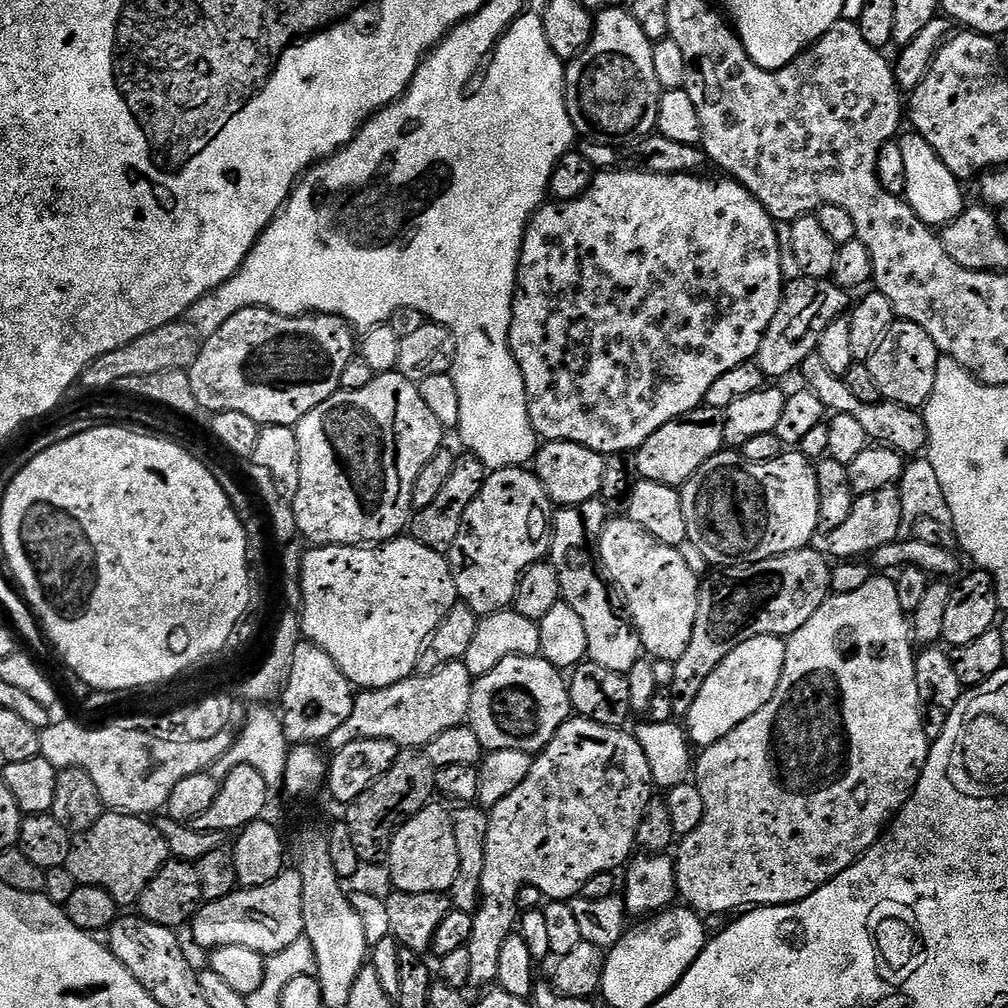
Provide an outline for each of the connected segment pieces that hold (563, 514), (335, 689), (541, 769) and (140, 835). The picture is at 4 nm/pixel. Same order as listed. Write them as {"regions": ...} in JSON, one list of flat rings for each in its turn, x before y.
{"regions":[[[597,498,576,506,560,506,554,512,552,551,550,562,558,570,560,595,563,603,574,606,582,624,586,626,588,656,591,663,606,666,606,670,627,674,634,662,645,655,640,632,627,615,619,616,612,605,612,592,607,588,605,577,598,571,598,545,610,519,609,505]],[[301,642,296,645,290,678,286,682,282,693,284,710,282,719,284,723,285,736,293,745,316,744,327,741,329,736,350,718,350,710,354,710,354,685,348,681,346,674,322,650,319,645,311,642]],[[573,715,565,722,565,724,563,724,563,726,561,726,561,728,558,730,558,734,555,736,554,739,551,740,549,744,545,746,544,751,539,753,539,755,537,755,535,759,533,759,530,774,526,774,526,778,523,780,523,782,521,782,518,786,514,786,514,790,510,790,510,794,506,794,506,798,502,798,502,802,498,802,498,806,494,806,488,812,488,833,486,834,486,866,484,867,484,869,482,870,482,874,480,875,480,893,482,897,480,898,478,907,473,915,472,921,474,922,474,930,470,934,470,938,468,939,468,943,466,945,467,948,470,950,470,981,473,985,488,984,484,986,492,986,496,984,496,975,498,974,498,961,502,954,502,942,506,942,506,938,513,935,514,929,517,927,518,924,518,901,520,898,521,890,531,886,540,889,540,891,545,894,556,892,552,894,558,894,559,899,568,902,571,901,577,894,583,893,586,882,590,882,590,878,594,878,594,874,602,874,603,872,609,870,620,870,629,863,630,857,633,855,632,847,635,849,638,844,636,835,638,834,638,830,640,829,640,823,642,822,642,818,644,817,644,812,648,808,648,803,650,803,652,799,654,799,654,785,652,782,652,775,650,774,650,762,646,762,646,754,642,750,642,746,636,741,635,735,633,735,631,731,624,731,628,730,625,730,623,727,611,728,610,726,599,724,598,722,594,722,593,720,586,720,582,716]],[[108,810,105,811,102,818,98,818,98,822,94,822,94,826,90,826,90,830,79,833,73,839,70,858,66,866,70,870,70,874,74,874,77,885,102,886,116,899,117,904,127,906,131,900,132,903,139,901,142,890,146,890,146,886,154,878,154,874,158,874,158,870,162,870,162,866,169,858,166,838,162,838,162,834,151,819,119,810]]]}

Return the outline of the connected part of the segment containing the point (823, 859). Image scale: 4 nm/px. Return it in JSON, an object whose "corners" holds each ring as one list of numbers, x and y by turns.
{"corners":[[876,574,872,579,866,582,866,586,860,587,858,590,853,590,850,594,832,594,827,600,822,602,822,606,818,606,818,610,814,610,814,618,810,618,810,622,806,622,806,626,802,626,793,636,787,637,786,643,788,645,788,661,784,663,784,673,778,682,778,690,774,694,774,698,770,698,770,702,766,702,766,706,762,706,762,710,758,710,758,714,754,714,750,718,746,718,746,722,742,722,734,730,730,730,730,734,726,734,718,742,707,745,703,749,704,752,699,753,698,759,694,764,694,780,699,784,700,789,704,794,704,801,706,802,706,810,704,811,704,821,702,826,698,826,698,830,694,830,689,836,683,837,679,841,680,856,677,857,676,870,678,879,678,888,685,896,687,903,691,905,695,911,701,914,707,912,732,912,737,910,747,909,749,906,767,906,769,904,793,904,802,898,806,898,810,894,814,894,820,889,823,884,828,884,838,874,842,874,848,867,855,864,861,856,867,854,876,841,884,835,885,828,892,823,893,819,900,815,904,809,904,803,912,797,913,792,916,791,916,783,920,781,920,775,924,769,925,762,928,761,928,749,930,747,929,729,924,722,924,709,920,702,920,691,918,690,918,678,916,677,916,658,918,655,917,649,912,649,914,645,914,633,910,627,909,613,902,606,900,601,900,594,896,589,896,580,890,578,887,580,887,575]]}

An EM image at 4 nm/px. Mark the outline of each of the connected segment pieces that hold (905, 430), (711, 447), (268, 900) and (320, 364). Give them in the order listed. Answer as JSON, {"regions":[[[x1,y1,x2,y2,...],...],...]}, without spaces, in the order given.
{"regions":[[[812,355,810,359,802,365,804,372,803,383,812,389,812,392,822,398,825,409,836,414,850,414,856,416,866,426,869,437,873,441,883,442,890,448,895,448,897,452,904,453,905,457,912,458,915,452,920,452,929,447,928,423,923,415,915,407,895,402,881,402,878,404,867,404,860,401,851,393,848,385,839,376,828,372,826,366,821,362,819,355]],[[701,406,677,420,666,422,666,426,658,426,658,430,654,430,654,434,650,434,650,438,636,449,634,472,641,480,662,482,676,488,698,474,698,470,702,470,702,466,706,466,706,462,710,462,710,458,724,447,724,409]],[[286,870,266,886,240,888,226,898,201,903,190,921,192,936,196,939,197,946,205,950,231,944,250,946,250,950,265,954,286,950,290,942,298,942,298,938,304,935,303,889,299,871]],[[269,308,238,310,238,314,226,318,226,322,222,322,222,326,218,326,215,334,207,337,201,343,198,358,192,363,191,368,187,369,190,386,194,389,194,398,198,398,201,409,205,413,208,411,208,414,238,410,240,414,246,414,248,418,254,418,254,422,261,426,278,424,287,428,293,427,299,420,306,418,306,414,310,414,310,410,314,410,314,406,326,402,334,393,341,391,342,373,345,372,346,366,358,352,357,337,354,338,352,335,354,335,354,329,347,320,343,320,341,316,331,316,325,312,309,312,302,316,287,316,286,314,278,314]]]}

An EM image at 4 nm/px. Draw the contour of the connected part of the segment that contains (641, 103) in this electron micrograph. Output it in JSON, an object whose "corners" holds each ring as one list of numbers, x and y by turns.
{"corners":[[609,6,599,9,594,16,592,41,587,44,579,57,564,69,564,97,570,114,570,122,577,133,584,138,605,140,608,144,631,146,644,136,657,131,656,119,660,109,662,89,658,74,654,74,653,41,642,34,642,26,623,6]]}

